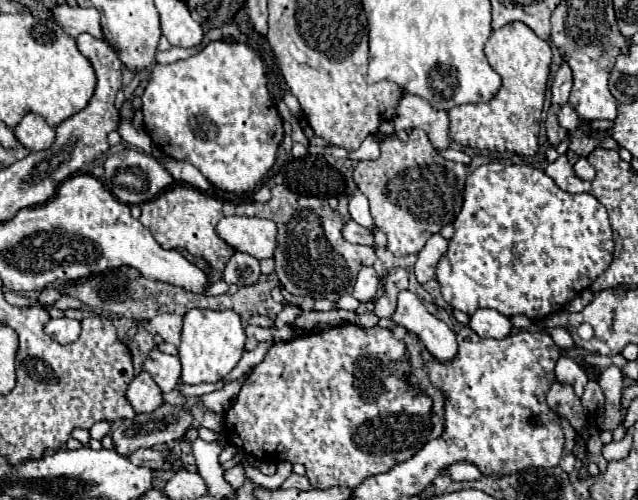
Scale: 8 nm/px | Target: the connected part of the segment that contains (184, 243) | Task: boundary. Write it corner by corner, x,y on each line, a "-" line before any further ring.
175,184
165,192
157,194
153,200
141,204
141,218
139,222
149,228
153,238
163,248
183,248
193,256
205,258
215,270
223,270
235,250
217,236
215,226
223,218
223,204
217,198
207,196
185,184

